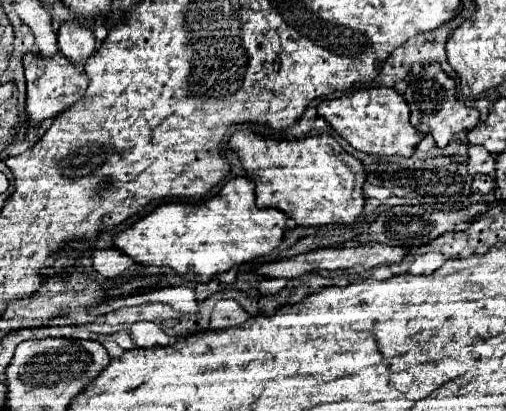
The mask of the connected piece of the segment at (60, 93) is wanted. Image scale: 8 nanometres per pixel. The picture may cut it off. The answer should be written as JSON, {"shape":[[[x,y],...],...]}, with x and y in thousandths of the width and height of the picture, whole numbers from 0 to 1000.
{"shape":[[[65,129],[45,134],[49,192],[53,192],[53,280],[61,299],[85,299],[97,285],[113,285],[125,265],[156,246],[176,207],[176,187],[164,163],[144,158],[128,134],[113,129],[105,139],[81,139]]]}

